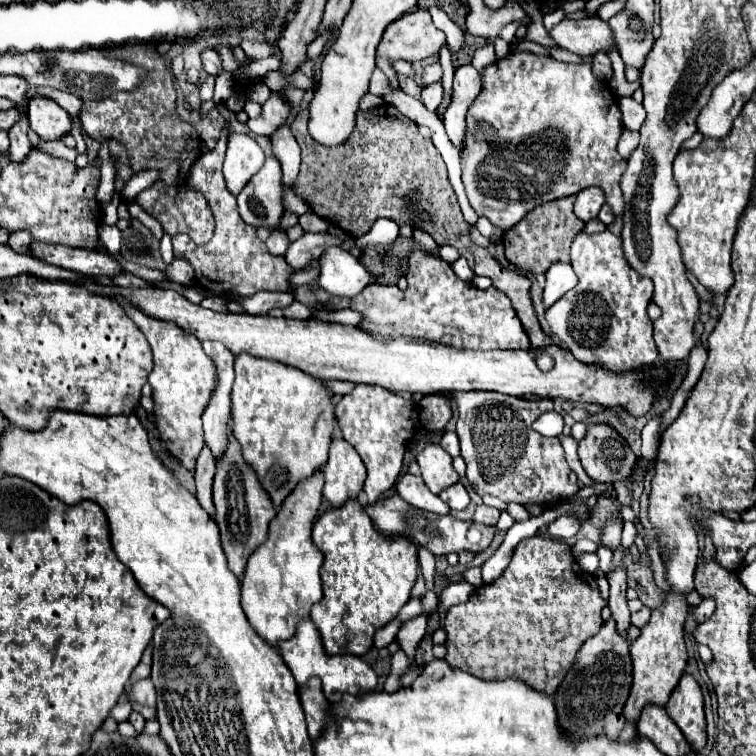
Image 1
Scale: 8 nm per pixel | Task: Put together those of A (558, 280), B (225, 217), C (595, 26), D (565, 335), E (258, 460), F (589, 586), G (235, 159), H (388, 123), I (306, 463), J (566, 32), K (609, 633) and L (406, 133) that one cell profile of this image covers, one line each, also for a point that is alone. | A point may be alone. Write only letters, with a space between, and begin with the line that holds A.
A
B
C J
D
E I
F
G
H L
K

